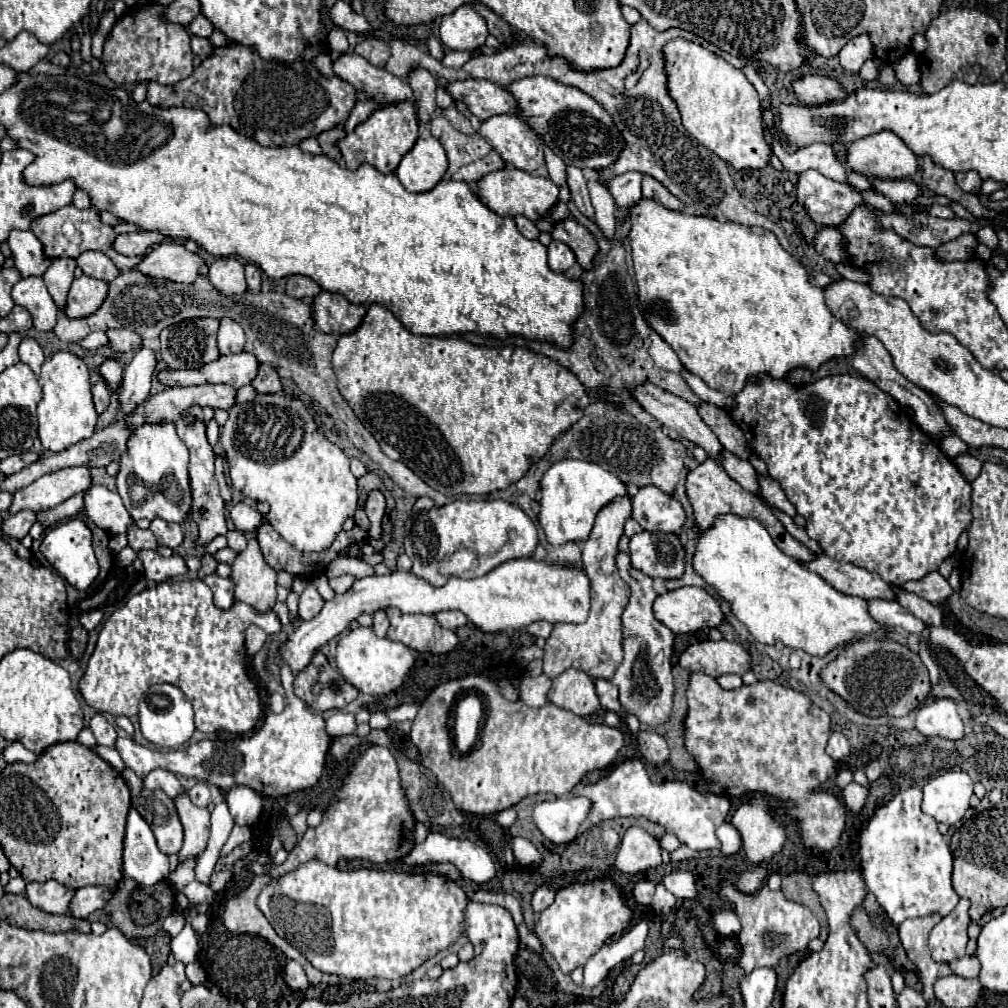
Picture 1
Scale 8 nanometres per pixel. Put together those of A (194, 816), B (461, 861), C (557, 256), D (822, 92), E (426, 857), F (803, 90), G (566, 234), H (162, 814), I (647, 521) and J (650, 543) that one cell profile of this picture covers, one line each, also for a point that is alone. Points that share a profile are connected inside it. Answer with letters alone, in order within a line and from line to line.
A
B E
C
D F
G
H
I
J

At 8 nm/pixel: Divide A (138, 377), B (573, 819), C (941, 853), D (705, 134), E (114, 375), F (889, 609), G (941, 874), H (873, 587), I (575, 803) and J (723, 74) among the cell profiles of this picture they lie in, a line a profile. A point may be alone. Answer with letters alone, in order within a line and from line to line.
A
B I
C G
D J
E
F
H

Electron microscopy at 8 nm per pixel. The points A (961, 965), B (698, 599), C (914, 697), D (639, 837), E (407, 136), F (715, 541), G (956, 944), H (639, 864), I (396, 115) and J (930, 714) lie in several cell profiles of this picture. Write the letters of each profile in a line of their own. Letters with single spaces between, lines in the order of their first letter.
A
B
C
D H
E I
F
G
J

